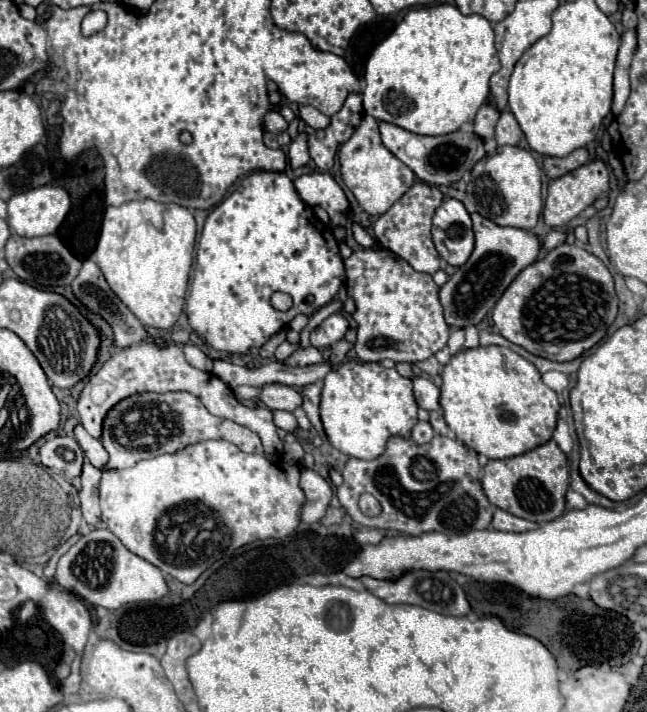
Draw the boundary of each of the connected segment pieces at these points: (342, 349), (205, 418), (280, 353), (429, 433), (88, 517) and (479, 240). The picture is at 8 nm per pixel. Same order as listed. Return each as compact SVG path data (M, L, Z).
M345 339L333 343L333 345L331 345L331 363L341 363L351 347L353 347L353 343L349 343L349 341L345 341Z
M183 391L139 393L119 401L103 421L101 443L109 453L107 469L127 469L141 459L151 459L163 453L175 453L187 445L207 439L225 439L245 453L263 453L263 445L257 433L229 419L211 415L195 395Z
M285 341L285 343L281 343L281 345L277 347L277 351L275 351L275 359L277 359L277 361L287 361L287 359L295 353L295 349L297 349L295 343Z
M419 421L419 423L413 427L413 431L411 431L411 439L413 439L415 443L419 443L419 445L429 443L433 437L435 437L433 427L431 427L429 423L425 423L425 421Z
M87 459L83 465L83 473L81 473L81 491L79 491L79 499L81 499L81 509L83 509L83 519L95 527L101 521L101 511L99 511L99 481L101 481L101 471L97 467L93 467Z
M473 213L471 219L475 231L475 249L469 261L461 265L439 291L445 323L455 329L479 325L493 309L493 305L501 299L501 293L511 285L517 273L521 273L521 269L541 259L541 249L543 249L541 239L529 231L495 225L493 221L481 217L479 213Z

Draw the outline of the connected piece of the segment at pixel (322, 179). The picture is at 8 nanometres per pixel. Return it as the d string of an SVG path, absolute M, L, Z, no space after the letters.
M311 173L295 179L295 189L307 205L319 205L329 213L331 227L345 227L349 221L349 201L341 185L329 173Z

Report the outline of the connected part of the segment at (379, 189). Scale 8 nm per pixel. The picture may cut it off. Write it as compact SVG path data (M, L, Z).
M369 115L361 121L359 129L351 135L351 139L343 143L341 151L338 152L338 159L345 187L355 195L357 203L369 215L383 215L415 183L413 171L383 145L379 133L379 121Z

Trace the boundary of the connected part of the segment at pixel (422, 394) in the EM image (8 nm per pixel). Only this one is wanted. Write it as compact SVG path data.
M413 377L413 391L415 391L415 399L417 399L419 407L423 407L427 411L441 407L441 391L431 379Z

